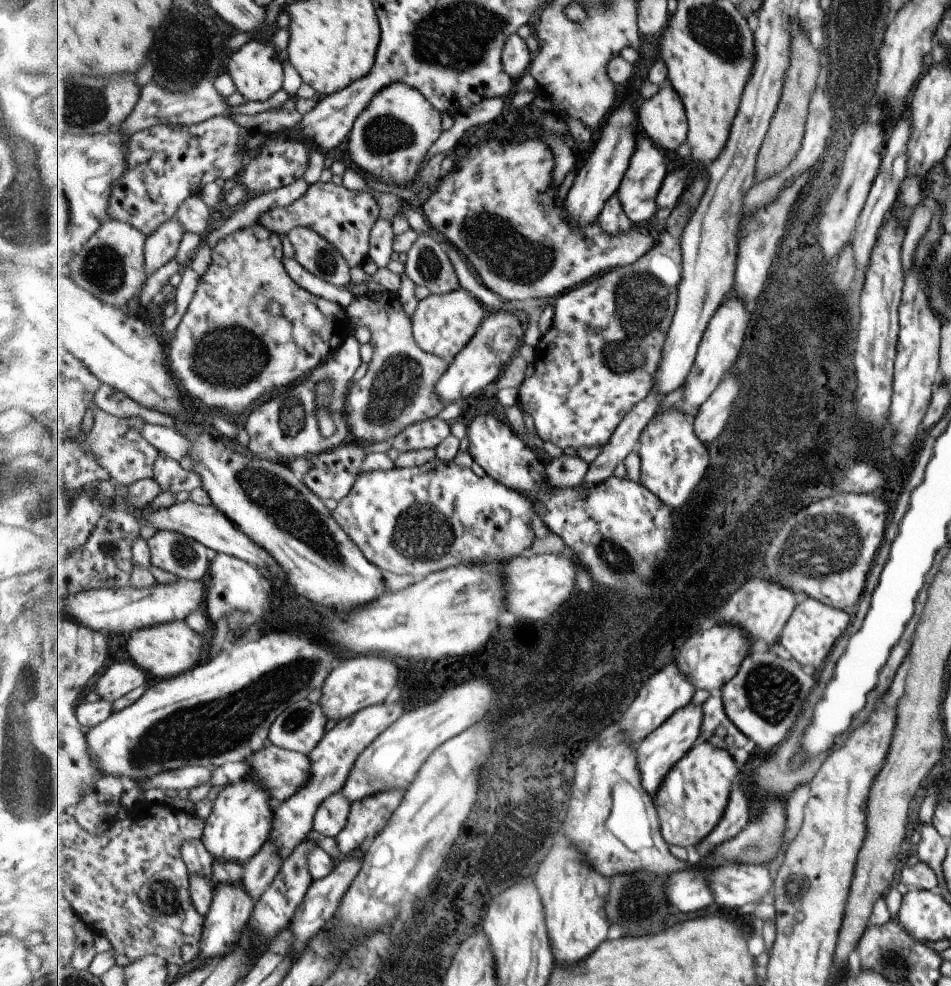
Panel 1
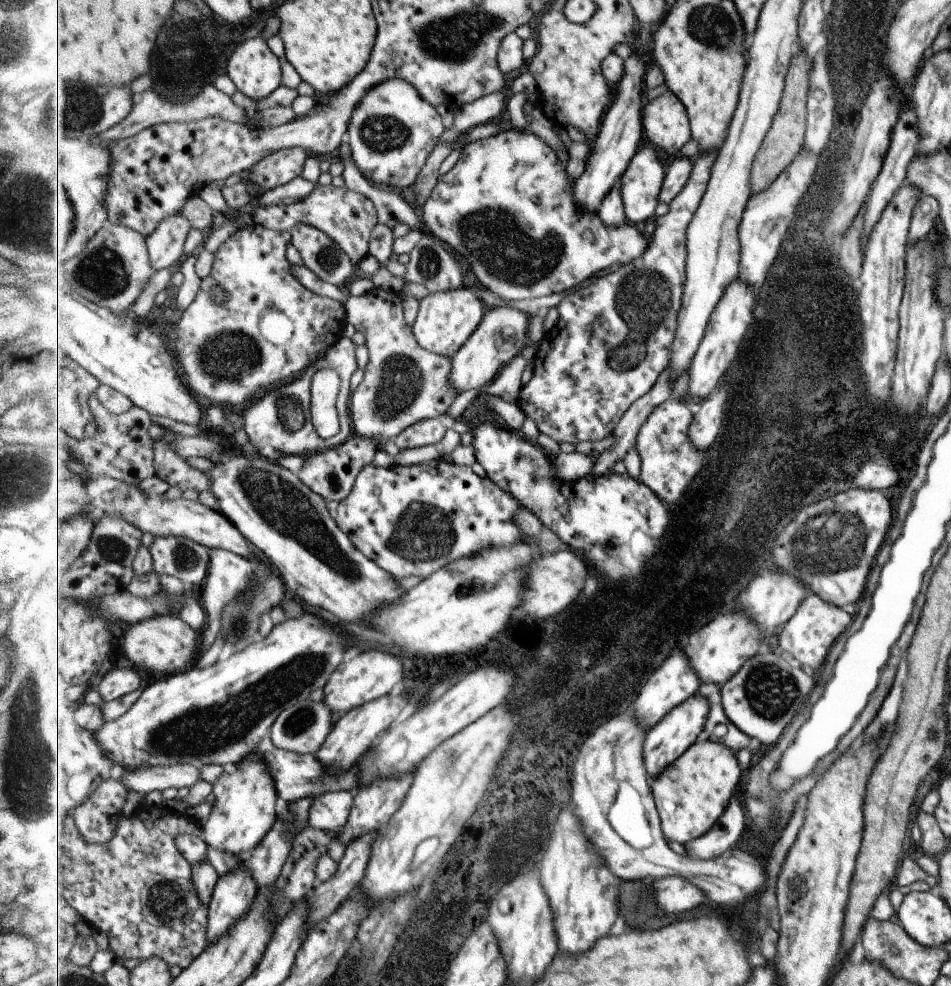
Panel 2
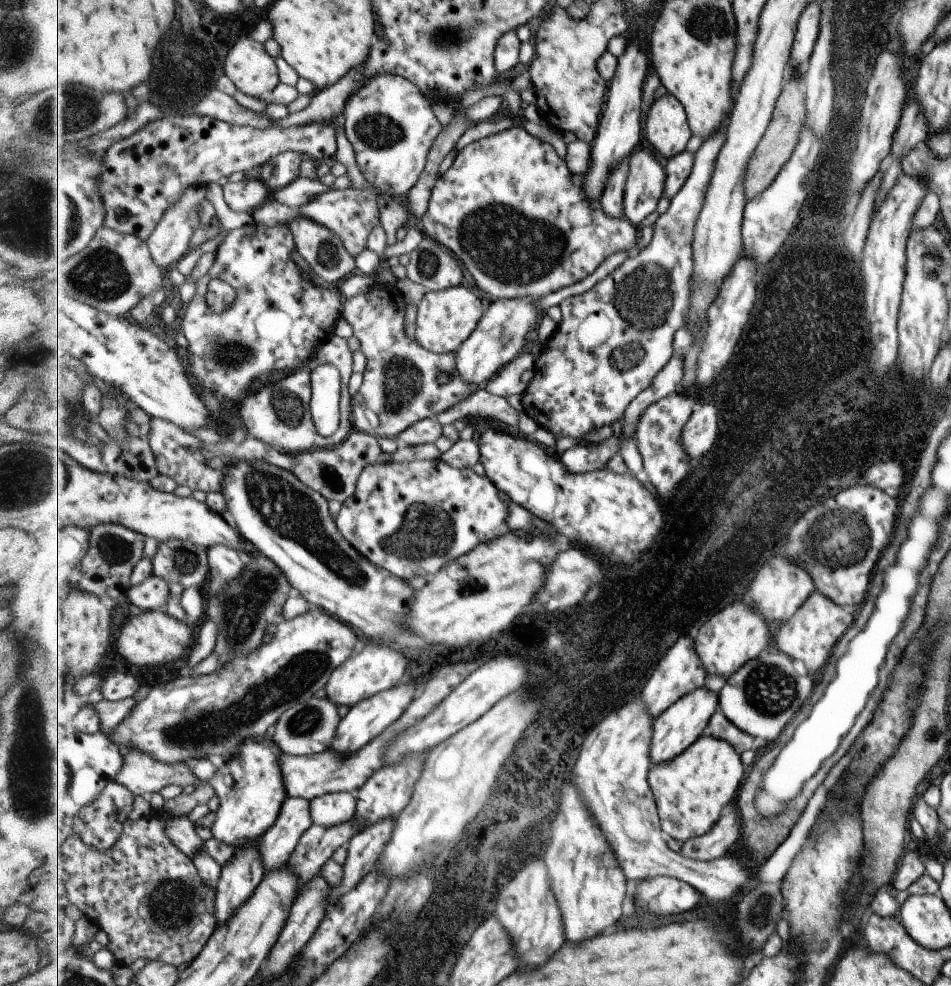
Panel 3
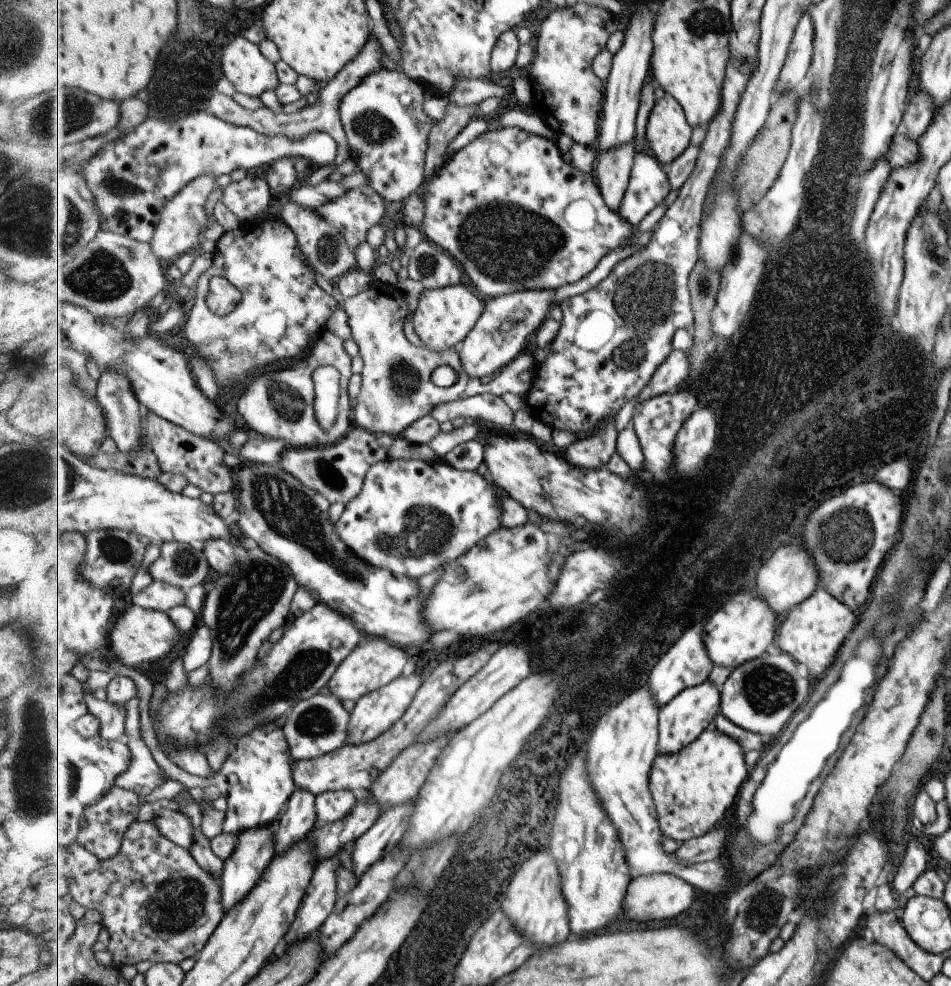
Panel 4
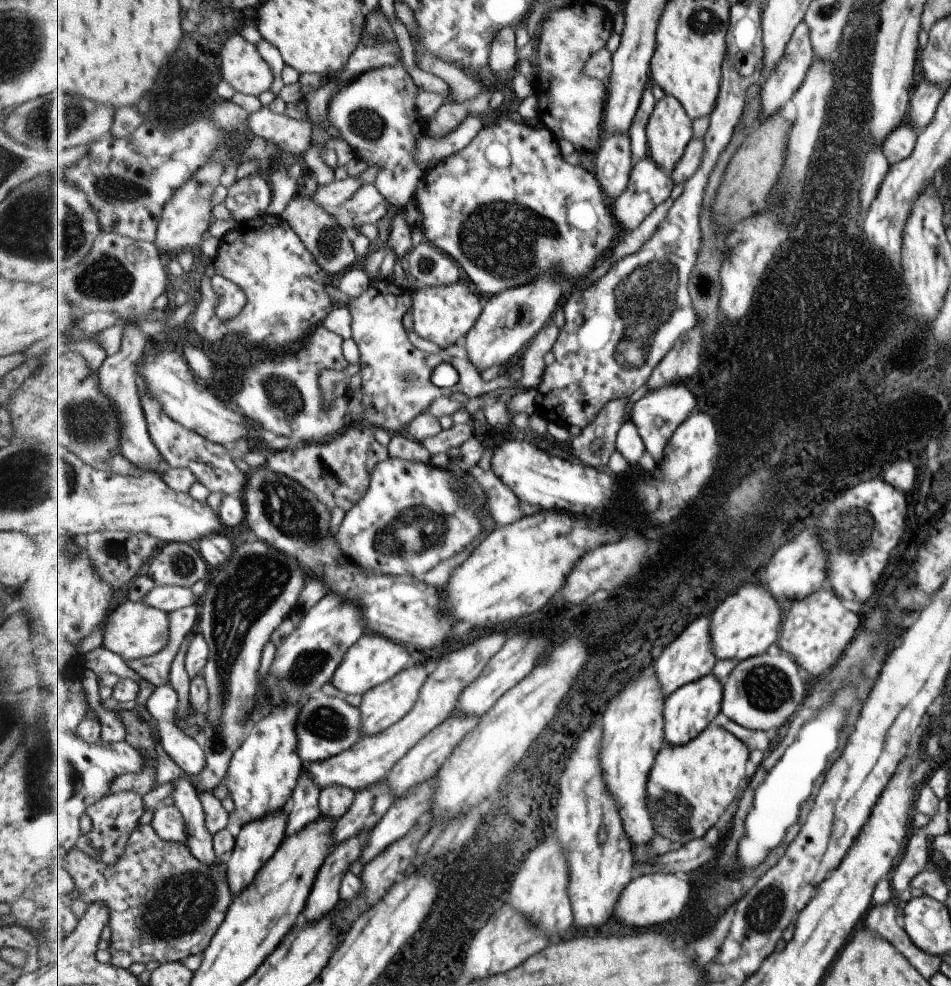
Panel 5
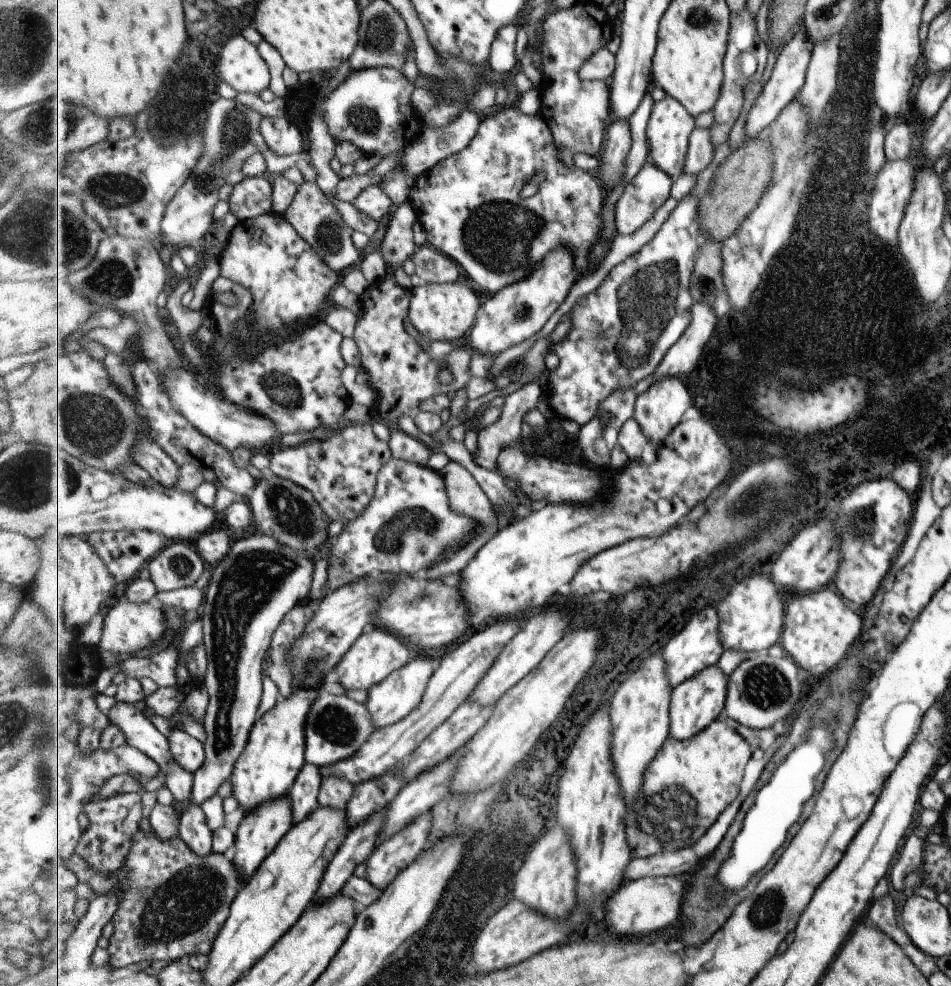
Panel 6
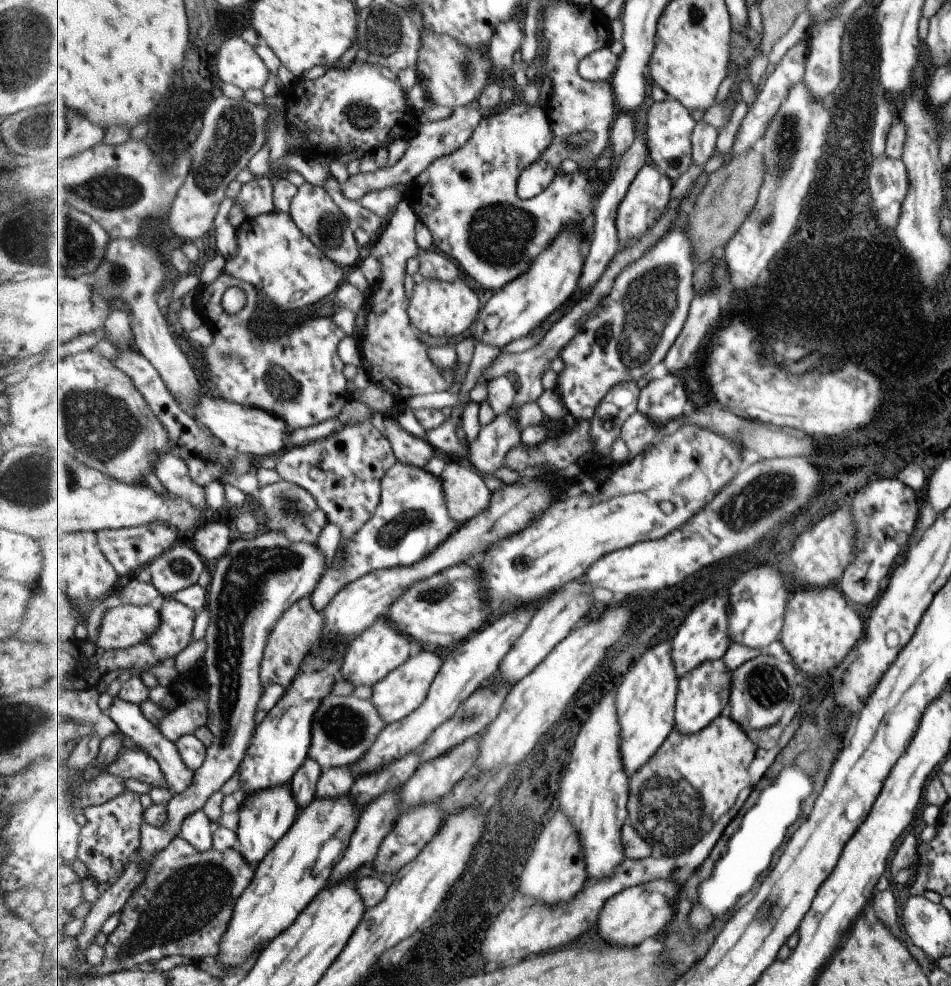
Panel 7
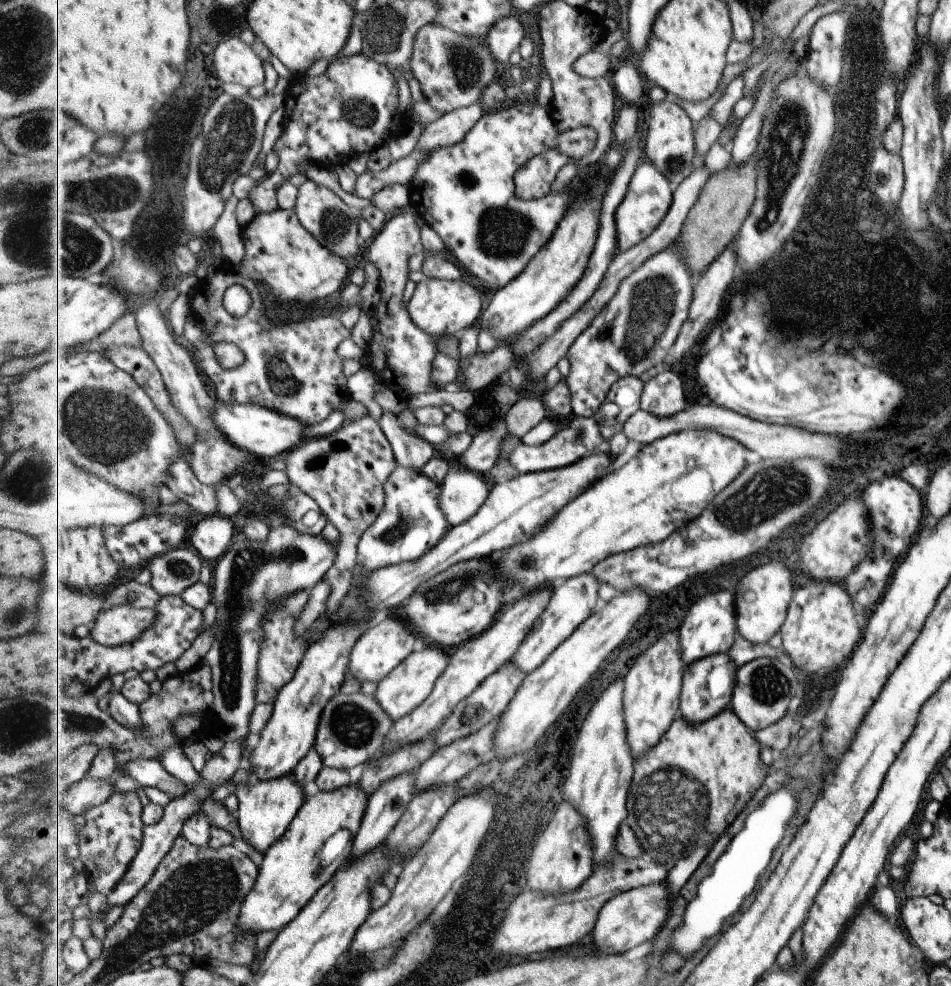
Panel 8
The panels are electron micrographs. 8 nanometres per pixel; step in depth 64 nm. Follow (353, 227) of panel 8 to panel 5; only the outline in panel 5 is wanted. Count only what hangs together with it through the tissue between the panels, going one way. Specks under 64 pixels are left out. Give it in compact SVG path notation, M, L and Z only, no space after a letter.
M307 173L307 179L300 192L289 203L282 217L295 229L299 238L307 245L307 248L315 255L319 264L331 275L345 273L349 269L360 265L362 261L355 250L352 233L340 225L334 211L328 211L324 206L318 205L315 199L319 190L319 183L313 174Z

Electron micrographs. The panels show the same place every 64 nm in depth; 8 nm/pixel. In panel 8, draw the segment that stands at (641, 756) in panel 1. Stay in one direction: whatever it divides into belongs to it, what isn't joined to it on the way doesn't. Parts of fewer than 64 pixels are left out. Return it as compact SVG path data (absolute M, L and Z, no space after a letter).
M729 653L711 655L691 663L684 676L680 704L681 716L696 725L713 719L714 716L731 707L734 690L738 683L738 670L738 664L734 663L733 657Z

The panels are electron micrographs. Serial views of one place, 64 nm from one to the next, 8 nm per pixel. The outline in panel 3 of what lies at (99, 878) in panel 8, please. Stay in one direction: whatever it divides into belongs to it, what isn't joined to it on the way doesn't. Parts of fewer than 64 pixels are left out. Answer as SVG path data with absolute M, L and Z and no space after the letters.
M116 781L111 782L97 800L91 804L83 806L78 816L75 818L75 831L79 834L79 838L85 842L86 846L91 846L98 850L111 850L115 846L115 842L121 837L125 820L129 819L129 814L133 810L135 804L135 795L128 790L123 784Z

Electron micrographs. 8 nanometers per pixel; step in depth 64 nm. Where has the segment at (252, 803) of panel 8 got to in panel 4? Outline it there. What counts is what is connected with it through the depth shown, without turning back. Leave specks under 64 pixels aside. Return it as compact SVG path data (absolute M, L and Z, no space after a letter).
M271 827L253 828L249 832L243 832L238 838L237 848L231 858L224 862L223 875L219 882L223 888L223 910L225 914L229 914L231 908L241 904L245 900L245 896L249 896L251 892L261 882L263 872L266 872L269 864L276 858L275 852L275 836Z

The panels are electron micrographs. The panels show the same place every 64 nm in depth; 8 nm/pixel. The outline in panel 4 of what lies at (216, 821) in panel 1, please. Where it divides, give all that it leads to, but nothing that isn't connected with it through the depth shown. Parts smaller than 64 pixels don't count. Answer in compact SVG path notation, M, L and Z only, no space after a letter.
M284 718L279 723L271 722L266 727L255 728L254 732L235 742L225 767L214 773L215 778L211 782L215 784L227 801L227 811L224 812L221 833L240 837L243 832L249 832L253 828L269 827L280 818L291 800L291 796L294 795L296 788L291 768L293 768L295 759L291 756L291 746L283 732L283 721Z

